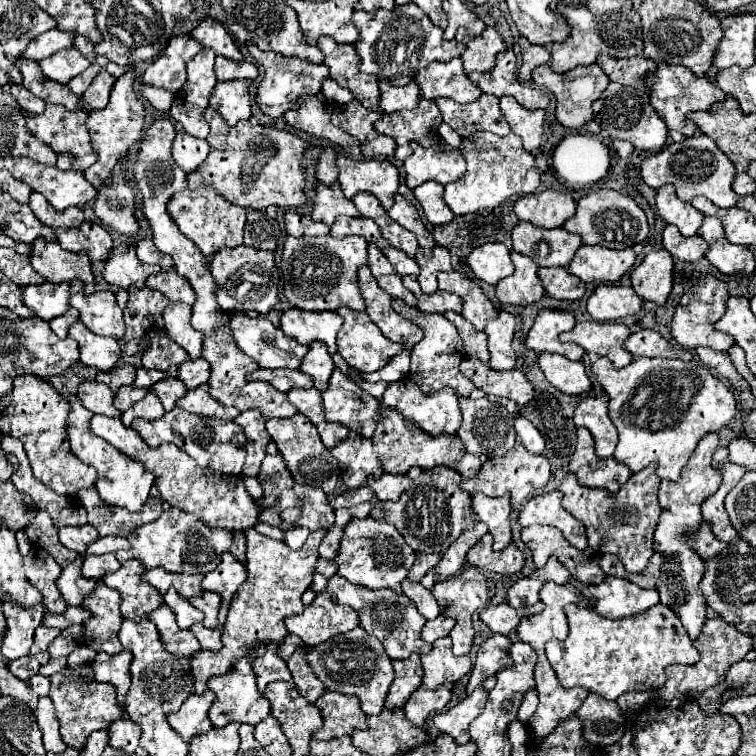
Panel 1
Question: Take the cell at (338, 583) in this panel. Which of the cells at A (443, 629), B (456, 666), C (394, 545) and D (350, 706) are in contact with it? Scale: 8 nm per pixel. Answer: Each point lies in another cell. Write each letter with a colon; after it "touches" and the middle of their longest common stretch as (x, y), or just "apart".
A: touches (422, 638)
B: touches (428, 652)
C: touches (366, 587)
D: apart

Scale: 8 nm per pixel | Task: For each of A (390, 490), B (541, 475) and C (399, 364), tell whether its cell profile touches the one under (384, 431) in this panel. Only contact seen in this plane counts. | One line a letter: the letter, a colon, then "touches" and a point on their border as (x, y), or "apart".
A: touches (394, 473)
B: touches (477, 473)
C: apart

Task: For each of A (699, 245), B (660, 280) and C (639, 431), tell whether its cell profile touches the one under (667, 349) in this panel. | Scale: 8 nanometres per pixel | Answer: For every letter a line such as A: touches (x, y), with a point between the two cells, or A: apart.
A: apart
B: apart
C: touches (663, 358)

